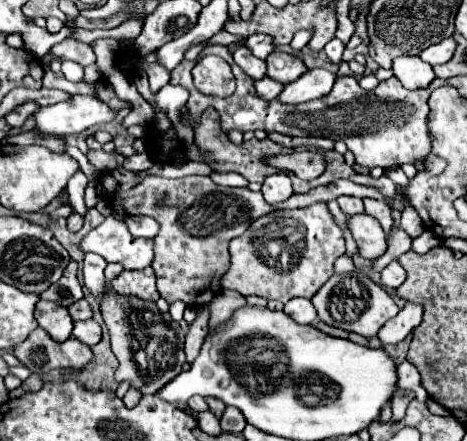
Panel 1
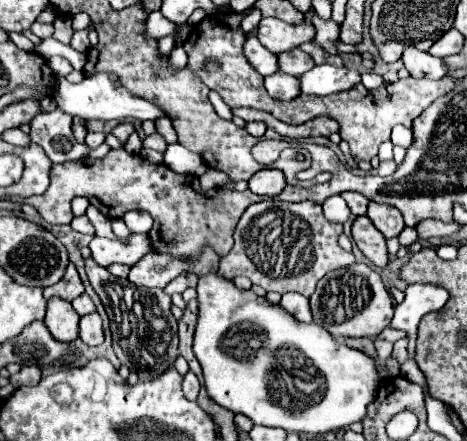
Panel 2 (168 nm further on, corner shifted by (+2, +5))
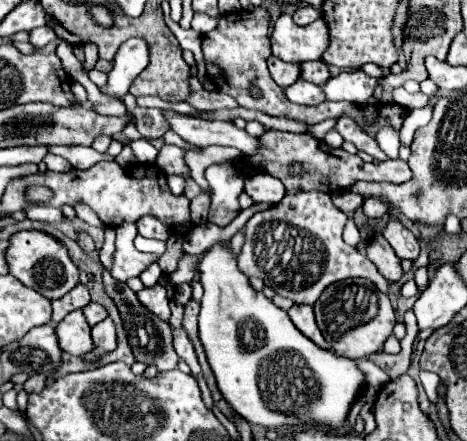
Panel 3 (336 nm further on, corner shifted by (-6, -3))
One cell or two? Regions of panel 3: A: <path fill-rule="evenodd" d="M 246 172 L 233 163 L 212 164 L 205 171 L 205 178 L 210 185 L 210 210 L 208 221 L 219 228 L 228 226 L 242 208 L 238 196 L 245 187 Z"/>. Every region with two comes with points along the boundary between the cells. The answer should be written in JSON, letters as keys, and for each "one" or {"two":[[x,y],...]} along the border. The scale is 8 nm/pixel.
{"A":"one"}

